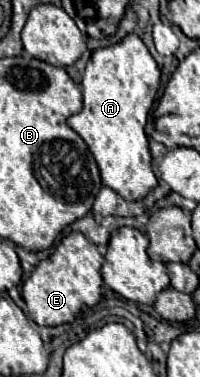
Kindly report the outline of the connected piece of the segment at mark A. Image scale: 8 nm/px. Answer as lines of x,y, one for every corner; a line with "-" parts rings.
127,35
117,45
93,51
93,55
85,67
83,81
81,81
83,99
85,99
83,109
77,115
71,115
67,119
69,127
83,137
89,151
93,153
95,161
99,165
99,171
101,171
103,185
111,187
125,201
139,201
139,199
147,197
147,193
151,193
157,187
157,177
155,177
153,165
151,165
149,141
145,135
145,123
147,123
147,115
153,107
159,85
161,85
159,67
155,63
155,59
151,57
149,49
137,35

